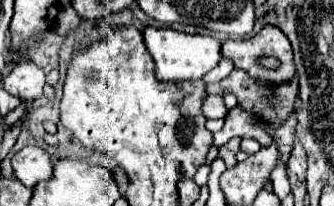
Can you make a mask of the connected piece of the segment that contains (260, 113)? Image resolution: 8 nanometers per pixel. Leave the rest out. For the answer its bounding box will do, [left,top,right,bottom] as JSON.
[206,70,300,136]

